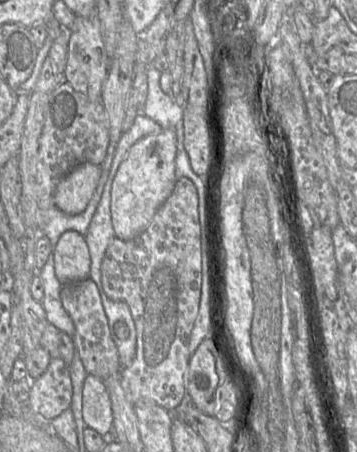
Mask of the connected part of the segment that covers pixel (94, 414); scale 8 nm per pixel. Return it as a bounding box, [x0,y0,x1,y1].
[82,375,113,435]

